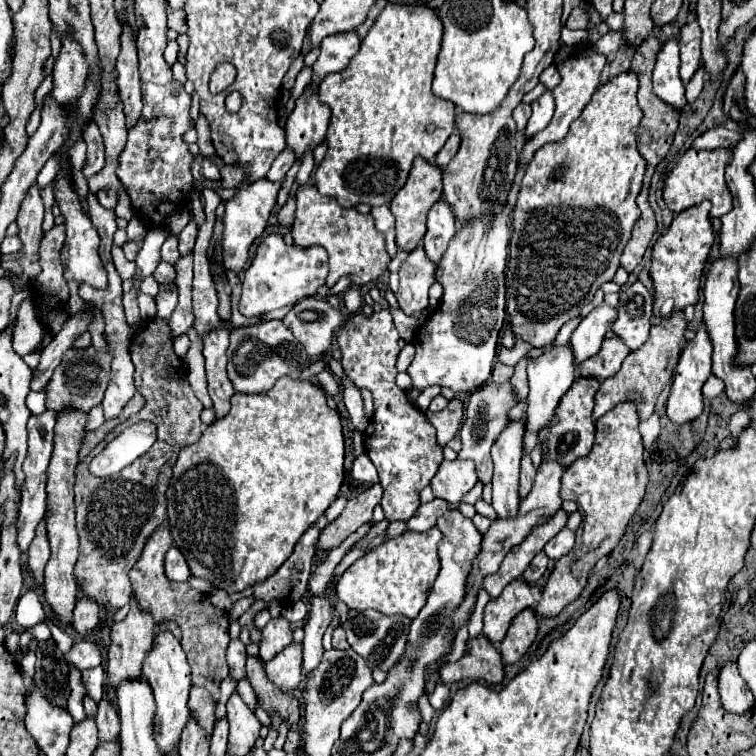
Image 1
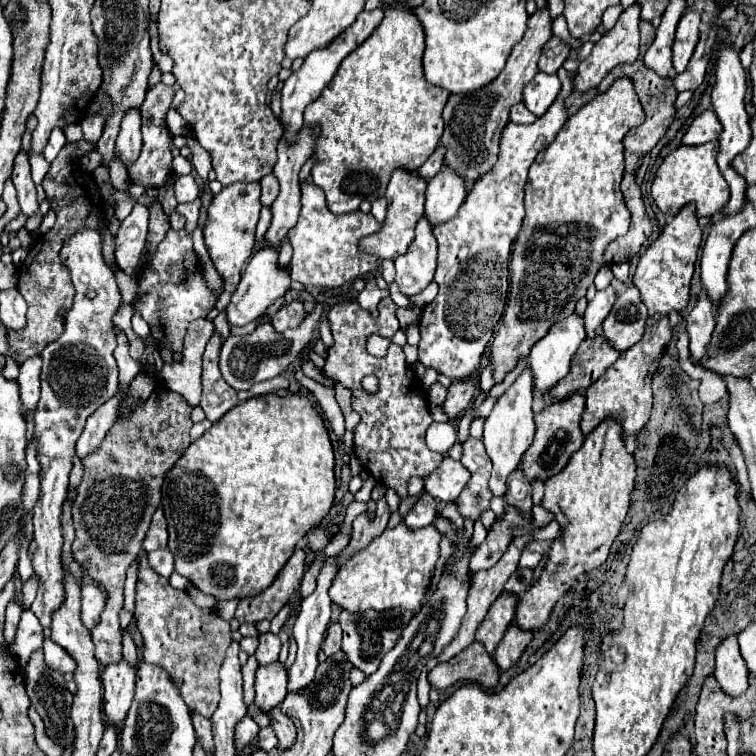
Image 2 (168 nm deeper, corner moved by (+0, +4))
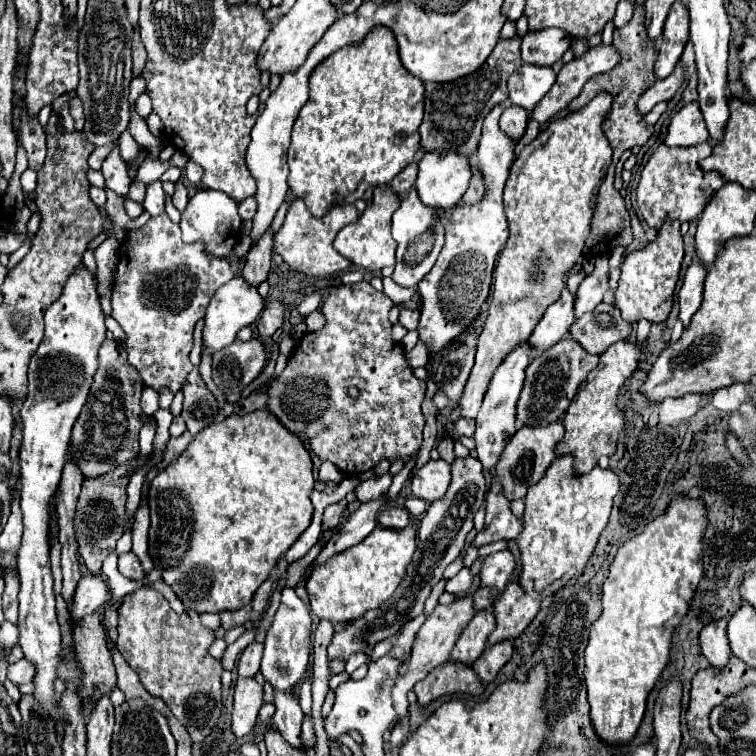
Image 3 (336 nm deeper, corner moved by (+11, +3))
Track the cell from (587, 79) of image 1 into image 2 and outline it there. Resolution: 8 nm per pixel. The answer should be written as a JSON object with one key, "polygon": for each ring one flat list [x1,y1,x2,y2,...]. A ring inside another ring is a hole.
{"polygon":[[563,67,557,71,557,77,561,79,563,87,547,115,539,117,531,125,515,125,509,121,503,131,499,161,495,167,475,183,455,219,433,229,439,243,435,271,439,295,433,299,433,303,423,307,419,321,421,341,417,361,427,369,435,369,437,373,449,377,451,381,467,381,479,371,483,353,489,347,495,325,503,315,509,287,509,251,525,215,523,187,527,181,527,171,537,153,553,143,569,115,565,99,573,93,575,77]]}

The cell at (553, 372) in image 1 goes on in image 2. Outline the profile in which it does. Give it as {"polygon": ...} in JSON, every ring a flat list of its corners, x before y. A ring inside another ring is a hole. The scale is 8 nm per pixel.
{"polygon":[[573,313,567,319,555,323,555,327,551,327,551,331,541,341,535,343,535,347,529,353,529,367,531,367,533,383,535,383,537,391,547,395,571,371,571,359,573,359,573,355,583,339,585,339,583,319]]}

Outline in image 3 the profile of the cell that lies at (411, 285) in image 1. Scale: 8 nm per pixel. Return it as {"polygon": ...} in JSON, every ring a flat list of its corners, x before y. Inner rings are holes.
{"polygon":[[410,188,410,192,400,200,400,206,392,216,392,238,398,242,396,268,392,278,400,286,416,286,422,280,422,276,426,276,428,270,432,270,432,264,436,262,444,240,438,210,432,206,424,206,418,198,416,188]]}

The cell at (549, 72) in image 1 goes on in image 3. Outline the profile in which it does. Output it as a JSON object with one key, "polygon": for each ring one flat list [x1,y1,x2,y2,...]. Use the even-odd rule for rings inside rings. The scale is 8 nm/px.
{"polygon":[[558,28,528,32,522,38,522,60,528,64,552,66,570,48,570,36]]}

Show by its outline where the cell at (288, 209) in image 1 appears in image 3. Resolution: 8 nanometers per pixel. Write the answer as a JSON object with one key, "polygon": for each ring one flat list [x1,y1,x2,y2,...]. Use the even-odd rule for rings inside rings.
{"polygon":[[270,230,258,240,256,248,250,248,246,256,246,264,240,272,240,276,254,288,258,288,264,280,268,280,272,258,270,258,270,248,272,248,272,234]]}

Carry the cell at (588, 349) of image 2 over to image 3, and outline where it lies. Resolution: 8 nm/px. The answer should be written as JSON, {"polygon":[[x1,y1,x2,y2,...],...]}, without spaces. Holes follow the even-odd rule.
{"polygon":[[570,336,556,342,552,348,538,354,526,368,526,380,516,404,516,420,520,426,546,426,560,420,570,406,578,384,588,376,588,372,598,364,598,356,592,356,576,344]]}

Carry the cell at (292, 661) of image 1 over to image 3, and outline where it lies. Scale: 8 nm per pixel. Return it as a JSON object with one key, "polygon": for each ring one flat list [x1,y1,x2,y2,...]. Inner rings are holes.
{"polygon":[[238,678,234,686,234,708,232,708,232,734,244,738,256,724,256,712,262,702,262,686,254,678]]}

